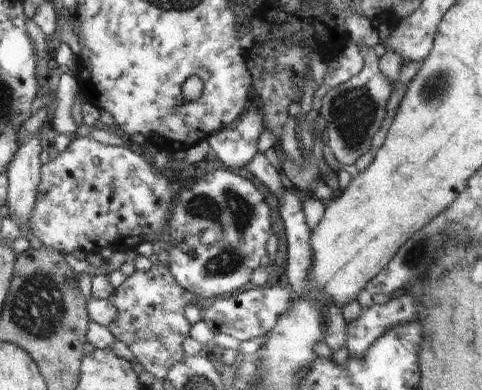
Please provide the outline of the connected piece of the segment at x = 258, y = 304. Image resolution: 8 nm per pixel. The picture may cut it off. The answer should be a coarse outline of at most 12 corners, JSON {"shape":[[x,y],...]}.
{"shape":[[277,281],[220,295],[203,312],[212,333],[264,336],[294,295]]}

